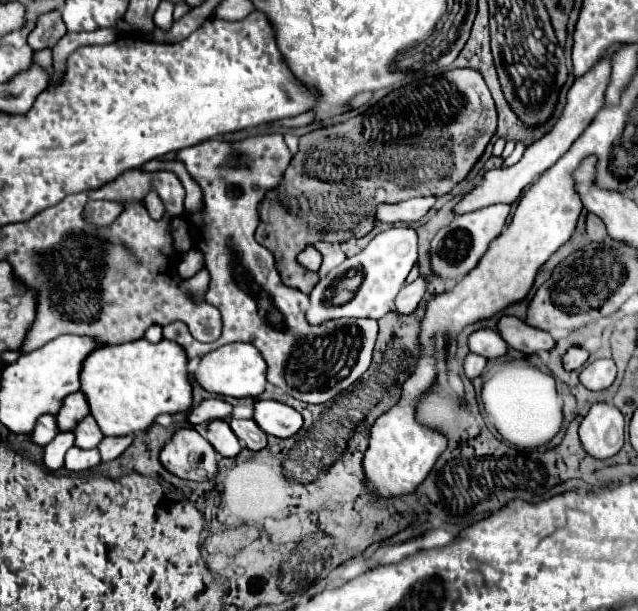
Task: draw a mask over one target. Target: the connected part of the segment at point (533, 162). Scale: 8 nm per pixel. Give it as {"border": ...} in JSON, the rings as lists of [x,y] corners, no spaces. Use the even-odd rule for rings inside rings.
{"border":[[[620,45],[610,47],[608,53],[606,53],[606,57],[596,67],[592,67],[592,71],[588,71],[584,77],[580,77],[580,79],[574,81],[574,85],[570,87],[568,97],[566,97],[566,107],[564,107],[560,119],[554,123],[554,127],[544,137],[540,137],[538,141],[534,141],[524,151],[524,157],[516,165],[498,167],[498,169],[486,171],[482,183],[476,185],[470,193],[466,193],[454,205],[454,211],[452,211],[454,217],[460,217],[464,213],[472,213],[476,209],[482,209],[482,207],[488,207],[488,205],[494,205],[494,203],[514,203],[522,195],[522,191],[532,183],[532,179],[536,175],[542,175],[546,169],[550,169],[568,151],[568,147],[572,147],[574,139],[578,139],[584,133],[586,125],[596,117],[596,113],[604,105],[604,89],[606,89],[608,79],[610,79],[610,53],[616,47],[620,47]]]}

